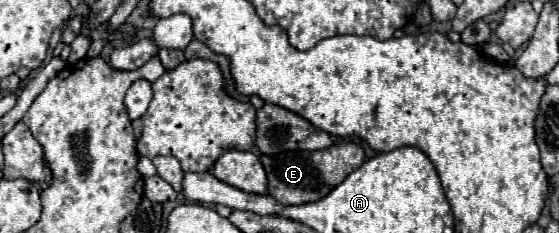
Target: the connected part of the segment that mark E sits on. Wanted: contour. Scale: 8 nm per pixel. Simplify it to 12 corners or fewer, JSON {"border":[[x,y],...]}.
{"border":[[359,144],[259,158],[281,204],[327,196],[365,162]]}

